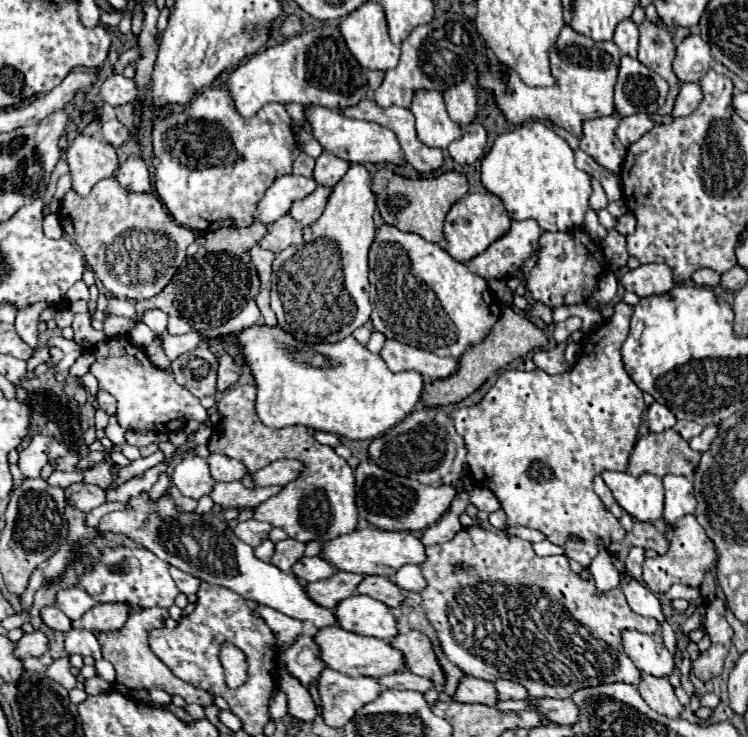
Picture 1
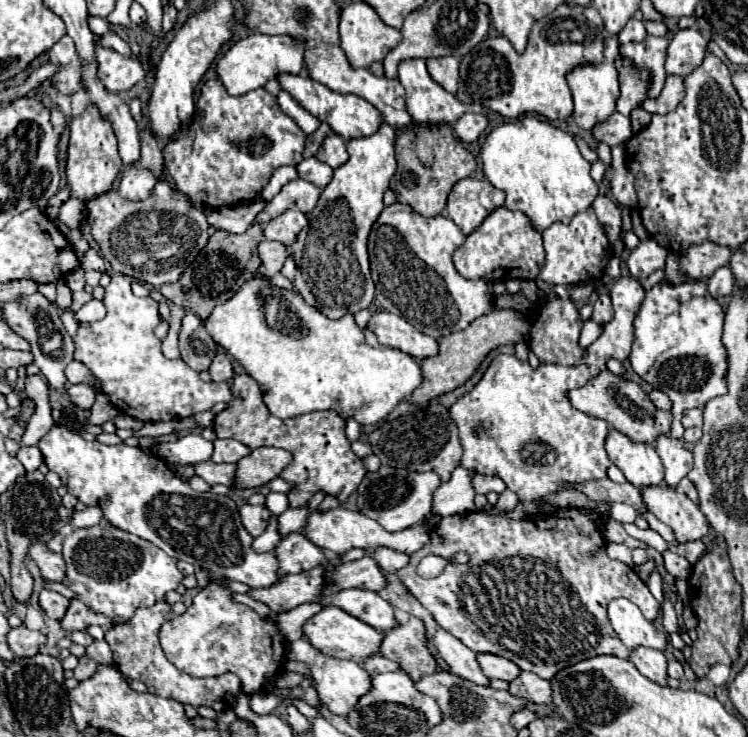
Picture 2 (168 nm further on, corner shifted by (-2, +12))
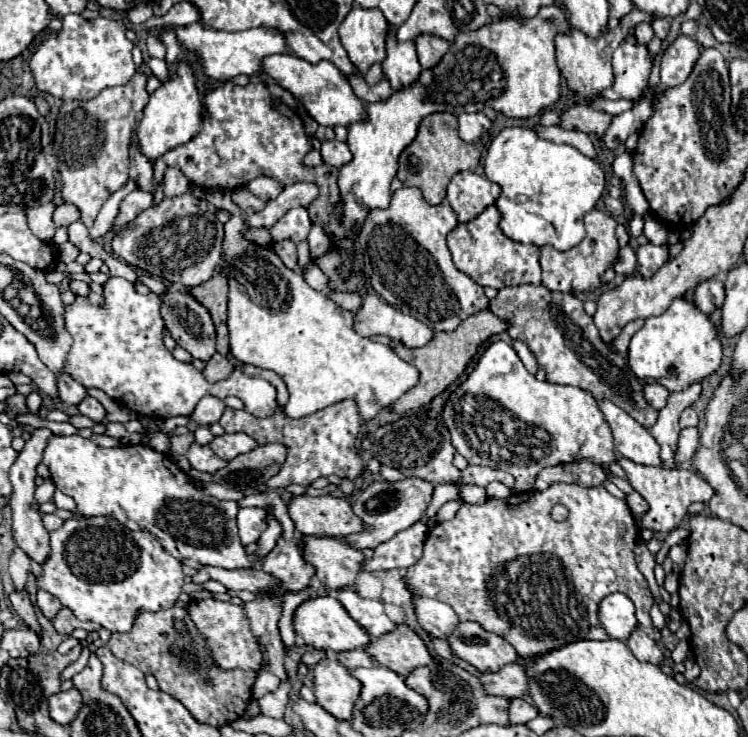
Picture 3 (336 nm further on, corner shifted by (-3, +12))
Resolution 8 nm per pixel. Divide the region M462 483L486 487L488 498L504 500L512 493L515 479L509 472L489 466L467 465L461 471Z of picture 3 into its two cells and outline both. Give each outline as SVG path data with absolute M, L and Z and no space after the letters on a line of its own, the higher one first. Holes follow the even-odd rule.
M467 465L461 471L462 483L472 484L477 487L487 487L491 482L499 482L512 489L515 479L509 472L500 468L491 468L489 466Z
M497 481L489 483L486 487L486 494L488 498L504 500L504 498L509 498L511 493L512 489L506 488L506 486Z

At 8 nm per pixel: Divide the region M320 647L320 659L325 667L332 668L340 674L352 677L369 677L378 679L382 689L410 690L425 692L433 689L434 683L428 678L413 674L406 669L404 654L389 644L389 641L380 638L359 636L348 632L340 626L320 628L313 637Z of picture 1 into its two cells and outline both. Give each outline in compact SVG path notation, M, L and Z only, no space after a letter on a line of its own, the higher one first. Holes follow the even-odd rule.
M340 626L320 628L313 637L320 647L320 659L325 667L332 668L340 674L352 677L380 678L406 669L404 654L389 644L389 641L380 638L359 636L348 632Z
M407 669L382 676L378 678L378 683L382 689L410 690L420 692L422 695L435 687L428 678L413 674Z

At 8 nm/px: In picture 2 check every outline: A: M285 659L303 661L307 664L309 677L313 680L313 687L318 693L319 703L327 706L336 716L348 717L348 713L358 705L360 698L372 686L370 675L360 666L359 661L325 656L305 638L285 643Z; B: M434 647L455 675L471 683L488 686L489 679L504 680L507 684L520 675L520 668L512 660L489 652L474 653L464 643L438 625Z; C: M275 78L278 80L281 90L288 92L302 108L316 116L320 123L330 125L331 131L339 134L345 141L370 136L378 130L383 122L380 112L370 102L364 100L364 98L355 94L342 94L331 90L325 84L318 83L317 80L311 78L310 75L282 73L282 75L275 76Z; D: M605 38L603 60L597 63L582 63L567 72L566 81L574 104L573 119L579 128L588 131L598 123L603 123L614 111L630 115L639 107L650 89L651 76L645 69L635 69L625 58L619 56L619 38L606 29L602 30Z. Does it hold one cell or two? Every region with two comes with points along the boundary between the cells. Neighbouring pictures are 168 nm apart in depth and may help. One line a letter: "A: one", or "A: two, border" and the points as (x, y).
A: one
B: two, border (476, 653), (475, 659), (478, 667), (488, 679)
C: one
D: two, border (618, 55), (614, 59), (619, 84), (619, 95), (615, 102), (615, 110)

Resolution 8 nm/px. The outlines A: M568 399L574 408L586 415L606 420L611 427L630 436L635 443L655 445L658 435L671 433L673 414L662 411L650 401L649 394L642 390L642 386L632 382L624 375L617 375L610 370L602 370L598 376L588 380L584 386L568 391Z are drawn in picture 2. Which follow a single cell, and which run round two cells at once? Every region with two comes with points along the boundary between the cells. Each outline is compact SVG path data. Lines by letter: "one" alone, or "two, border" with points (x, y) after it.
A: one

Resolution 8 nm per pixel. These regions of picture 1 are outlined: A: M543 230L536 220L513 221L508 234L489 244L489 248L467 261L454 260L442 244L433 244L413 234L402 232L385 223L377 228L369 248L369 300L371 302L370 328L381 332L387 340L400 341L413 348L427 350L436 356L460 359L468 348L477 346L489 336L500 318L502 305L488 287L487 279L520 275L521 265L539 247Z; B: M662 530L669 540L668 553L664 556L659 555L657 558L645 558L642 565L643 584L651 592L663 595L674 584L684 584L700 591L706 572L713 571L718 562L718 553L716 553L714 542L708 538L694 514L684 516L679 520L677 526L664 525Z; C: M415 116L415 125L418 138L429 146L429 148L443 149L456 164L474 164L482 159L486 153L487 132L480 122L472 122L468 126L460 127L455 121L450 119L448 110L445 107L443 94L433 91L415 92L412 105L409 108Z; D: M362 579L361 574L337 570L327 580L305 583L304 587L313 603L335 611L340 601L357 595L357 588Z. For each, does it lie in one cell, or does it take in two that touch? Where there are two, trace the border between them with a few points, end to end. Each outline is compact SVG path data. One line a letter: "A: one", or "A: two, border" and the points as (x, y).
A: two, border (467, 263), (466, 267), (470, 271), (486, 279)
B: one
C: two, border (463, 129), (463, 133), (446, 151)
D: one

